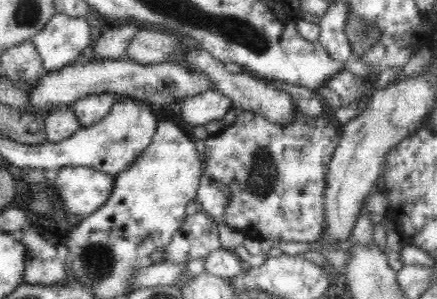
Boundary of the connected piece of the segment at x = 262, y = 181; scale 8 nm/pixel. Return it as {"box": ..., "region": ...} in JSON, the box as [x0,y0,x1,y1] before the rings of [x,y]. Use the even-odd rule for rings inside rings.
{"box":[204,110,340,243],"region":[[[251,110],[238,111],[233,125],[227,126],[214,137],[204,140],[205,168],[210,181],[218,179],[227,184],[232,198],[220,222],[237,228],[243,235],[257,239],[300,241],[313,243],[325,232],[325,188],[330,159],[340,142],[337,129],[329,117],[308,117],[295,111],[295,119],[289,125],[279,125]]]}

